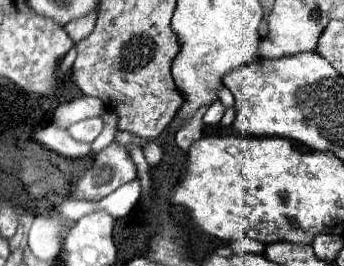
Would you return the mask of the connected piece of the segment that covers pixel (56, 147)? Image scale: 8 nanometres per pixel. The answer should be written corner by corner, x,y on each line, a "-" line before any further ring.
53,125
39,129
33,135
33,139
37,143
41,143
43,147
47,147
47,149
51,149
51,151
59,153
61,157
67,157
67,159
83,159
91,153
91,145
75,141
65,129
57,129

